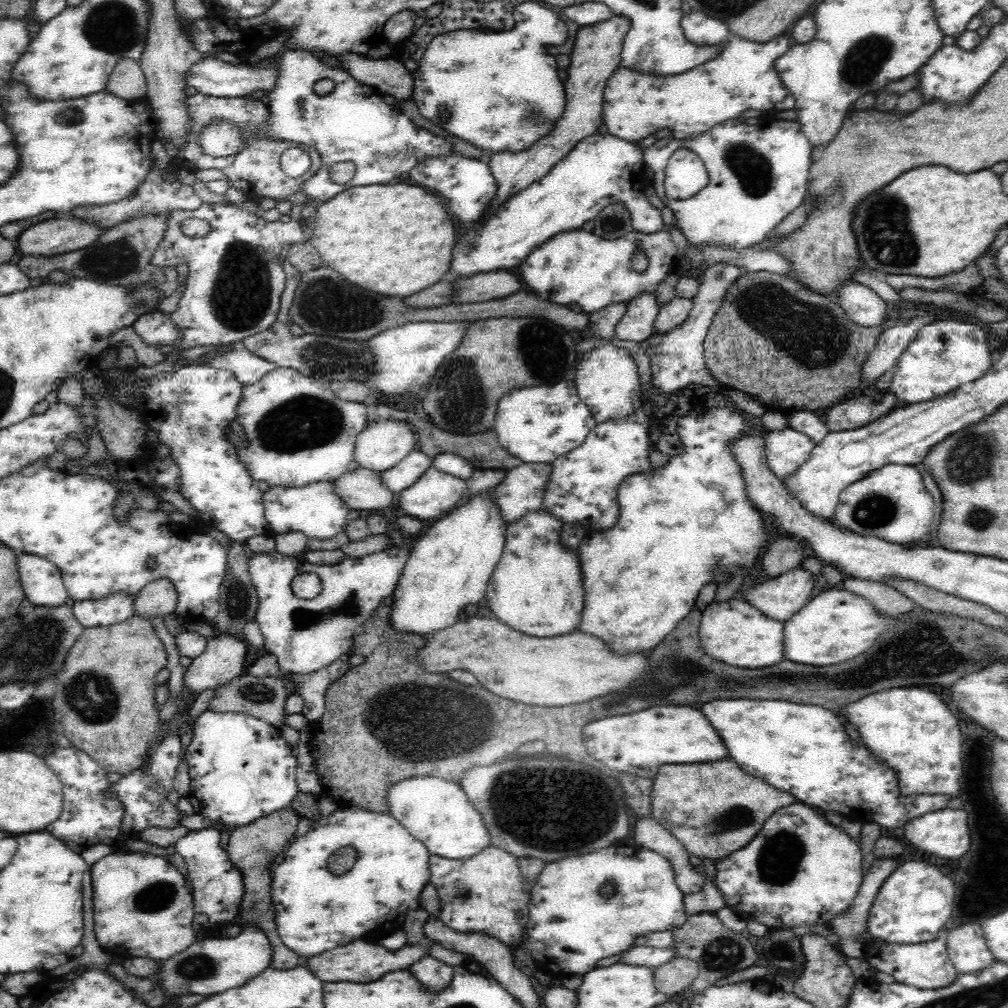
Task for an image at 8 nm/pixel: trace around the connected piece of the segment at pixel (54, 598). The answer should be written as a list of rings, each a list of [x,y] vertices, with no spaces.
[[[18,554],[18,572],[22,588],[34,606],[60,608],[66,604],[68,590],[64,578],[58,566],[50,560],[32,554]]]

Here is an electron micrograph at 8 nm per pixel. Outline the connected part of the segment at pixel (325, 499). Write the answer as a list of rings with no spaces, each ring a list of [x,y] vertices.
[[[334,480],[332,482],[314,482],[302,488],[276,488],[264,494],[264,518],[268,520],[268,532],[270,536],[290,534],[290,532],[302,532],[306,538],[318,538],[318,540],[332,540],[334,536],[340,536],[340,532],[346,532],[348,528],[348,512],[350,506],[340,500],[340,496],[334,492]]]

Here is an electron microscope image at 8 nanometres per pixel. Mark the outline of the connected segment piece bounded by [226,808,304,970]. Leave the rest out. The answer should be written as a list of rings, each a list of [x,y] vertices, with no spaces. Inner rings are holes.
[[[282,808],[280,812],[274,812],[268,818],[260,818],[256,822],[248,824],[248,826],[236,828],[230,834],[230,842],[228,842],[228,850],[226,850],[226,856],[232,860],[234,870],[240,872],[242,886],[244,886],[242,902],[240,902],[240,908],[238,908],[240,926],[242,924],[256,926],[256,928],[260,928],[270,938],[270,944],[272,944],[272,964],[270,966],[276,968],[276,970],[292,970],[292,968],[296,968],[296,966],[300,966],[304,962],[294,950],[290,950],[282,942],[282,938],[278,934],[278,926],[274,922],[276,910],[272,906],[272,890],[270,890],[272,882],[274,882],[274,874],[270,872],[272,870],[270,866],[276,862],[274,858],[280,852],[286,852],[286,848],[288,848],[286,842],[290,838],[294,838],[298,822],[300,822],[300,816],[294,810]]]

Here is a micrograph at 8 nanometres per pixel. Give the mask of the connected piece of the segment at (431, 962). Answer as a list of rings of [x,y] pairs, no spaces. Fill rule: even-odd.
[[[428,956],[420,958],[408,970],[432,994],[444,990],[446,986],[450,986],[450,982],[454,978],[454,968],[452,966],[448,966],[448,964],[444,964],[444,962],[436,960],[436,958],[428,958]]]

